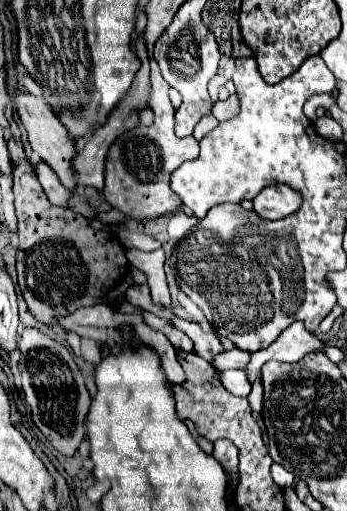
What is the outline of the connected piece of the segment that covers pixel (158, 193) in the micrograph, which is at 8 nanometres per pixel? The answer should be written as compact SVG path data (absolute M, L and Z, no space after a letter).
M150 59L150 93L148 107L154 113L154 123L122 133L112 143L106 161L106 201L134 219L154 219L178 209L180 197L170 189L170 175L184 161L196 159L198 155L198 141L194 137L178 139L174 133L174 107L168 99L168 83L160 75L160 67L154 59Z

